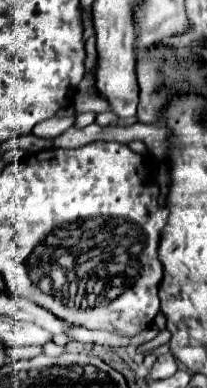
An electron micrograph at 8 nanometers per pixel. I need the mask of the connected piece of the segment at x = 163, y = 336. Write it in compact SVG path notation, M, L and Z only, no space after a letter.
M164 329L160 331L154 339L147 342L146 345L144 345L140 351L147 353L161 345L167 344L170 341L170 339L171 333L167 329Z

